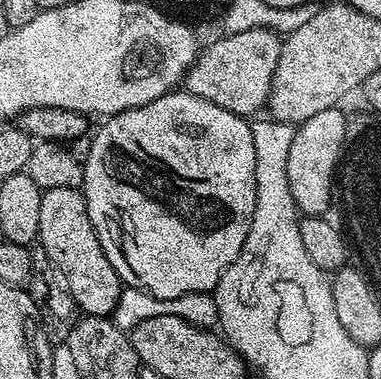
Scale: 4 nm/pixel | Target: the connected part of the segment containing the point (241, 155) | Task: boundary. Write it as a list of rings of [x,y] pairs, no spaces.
[[[174,90],[163,98],[155,98],[155,102],[116,112],[102,124],[105,125],[97,133],[92,133],[91,154],[87,154],[83,161],[83,191],[91,226],[95,226],[95,234],[103,246],[103,254],[107,254],[107,262],[115,266],[122,285],[149,292],[157,299],[175,299],[196,292],[212,293],[221,275],[243,250],[243,242],[247,242],[251,218],[255,214],[255,138],[251,138],[250,121],[244,116],[236,116],[231,110],[223,110],[223,106],[215,106],[215,102],[207,102],[184,90]]]

